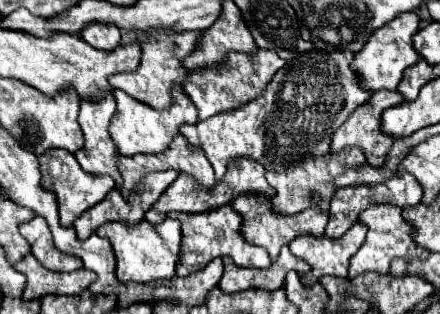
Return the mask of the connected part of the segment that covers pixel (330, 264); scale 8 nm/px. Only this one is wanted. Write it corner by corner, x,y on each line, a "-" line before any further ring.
354,224
338,242
324,238
314,238
314,236
300,236
292,240
288,246
294,256
310,264
310,272
300,278
304,286
310,286
318,282
320,276
330,274
330,276
348,276
348,260
352,254
358,252
362,246
362,240
366,236
366,226
364,224

